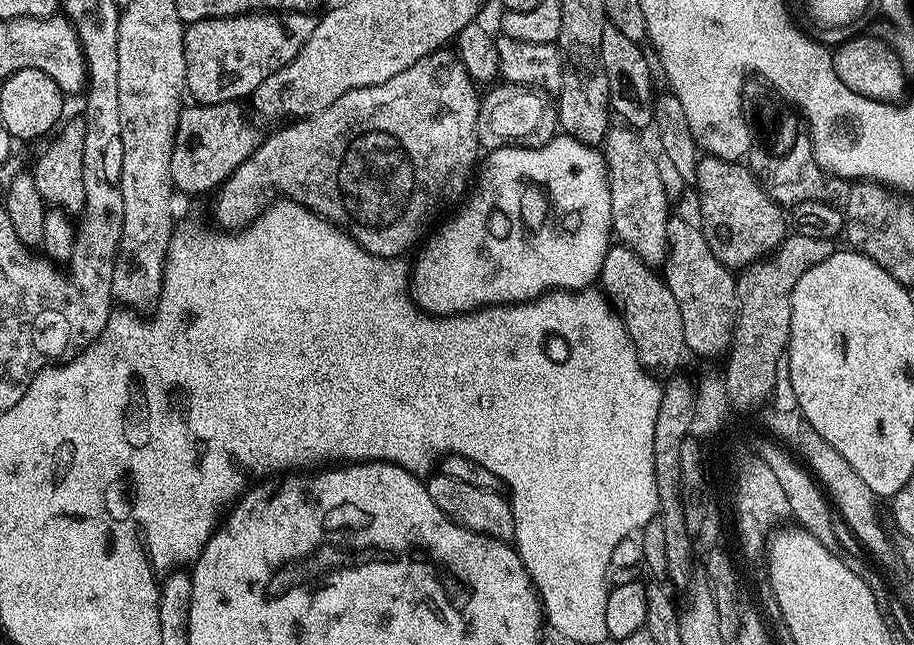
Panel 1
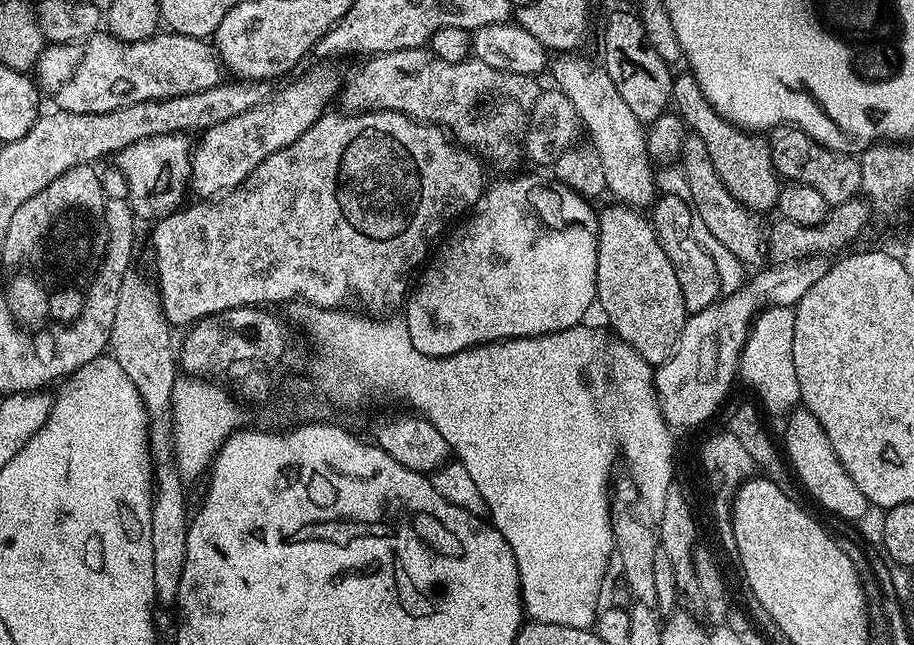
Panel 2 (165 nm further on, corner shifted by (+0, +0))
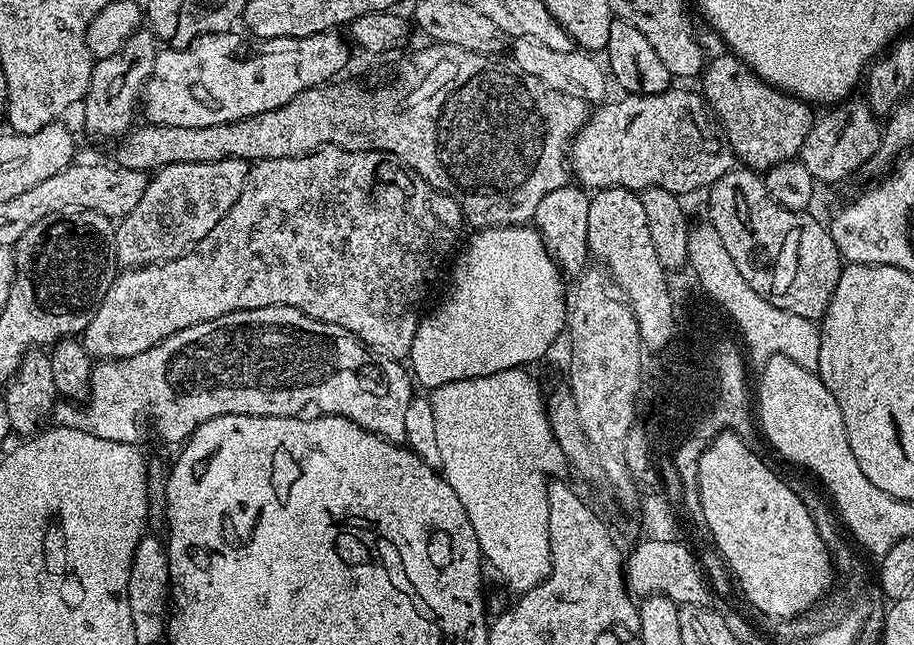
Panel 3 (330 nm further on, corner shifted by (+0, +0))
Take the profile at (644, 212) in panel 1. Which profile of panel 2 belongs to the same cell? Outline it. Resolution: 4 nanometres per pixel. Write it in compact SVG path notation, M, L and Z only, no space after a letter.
M560 54L551 61L550 73L555 87L574 106L576 115L579 116L583 131L589 136L591 147L598 154L602 162L602 170L606 174L606 189L612 192L611 199L621 204L627 204L629 208L637 210L651 209L657 195L656 176L652 173L654 161L648 154L648 140L646 137L645 125L638 118L634 118L634 113L630 106L622 99L622 94L618 94L618 86L610 82L610 74L599 63L591 64L588 60L579 60L576 54Z

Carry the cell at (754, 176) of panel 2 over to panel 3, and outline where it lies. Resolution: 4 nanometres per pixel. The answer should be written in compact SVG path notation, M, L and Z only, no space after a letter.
M731 54L711 57L698 83L705 104L732 147L733 157L743 167L763 174L778 166L778 162L799 157L802 142L806 142L806 134L810 134L814 123L814 108L808 101L766 84L757 72Z

